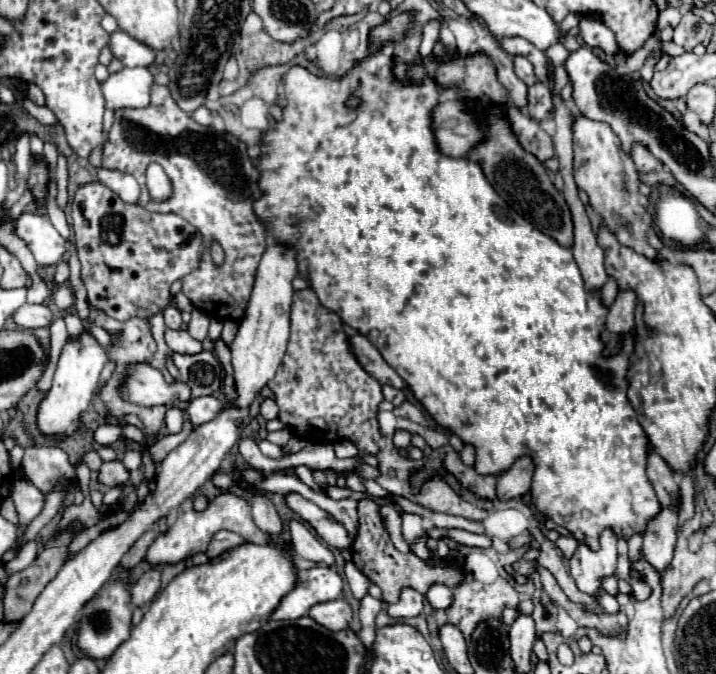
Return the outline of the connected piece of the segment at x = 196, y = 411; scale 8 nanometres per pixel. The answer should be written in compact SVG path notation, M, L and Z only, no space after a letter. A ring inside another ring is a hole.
M200 396L200 398L194 398L186 410L190 414L192 424L200 426L200 424L206 424L212 418L216 418L216 414L222 410L222 402L214 396Z

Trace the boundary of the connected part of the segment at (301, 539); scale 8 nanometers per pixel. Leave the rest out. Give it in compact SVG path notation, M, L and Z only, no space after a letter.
M298 520L288 522L288 530L292 534L292 544L298 556L312 560L316 564L324 564L328 568L336 568L336 558L332 550L324 542L320 542L316 536L312 536L310 530L302 522Z

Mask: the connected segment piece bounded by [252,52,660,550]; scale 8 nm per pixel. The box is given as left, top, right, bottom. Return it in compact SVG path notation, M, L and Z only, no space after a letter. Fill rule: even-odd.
M376 52L376 54L370 54L370 56L366 56L364 60L360 60L354 68L350 68L350 70L348 70L344 76L340 76L340 78L316 76L316 74L312 74L308 68L304 68L304 66L292 66L292 68L288 70L288 74L286 74L284 80L282 80L282 82L284 82L284 94L286 94L286 106L282 106L282 118L280 118L280 120L272 120L272 124L268 126L268 130L262 132L262 140L260 140L262 152L260 152L260 156L258 156L256 168L258 168L258 172L260 172L258 186L260 186L260 192L262 192L262 194L260 194L260 198L256 198L256 202L252 204L256 216L258 216L260 222L266 226L266 232L272 234L274 244L290 246L290 248L296 250L298 276L300 276L302 280L306 280L308 286L316 292L320 304L322 304L324 308L332 310L334 314L340 314L340 318L342 318L344 324L348 324L348 326L356 328L360 334L368 336L368 338L372 340L372 344L380 350L380 354L384 356L384 360L386 360L386 362L400 374L400 378L410 386L410 390L414 392L414 398L416 398L418 402L422 402L422 406L428 410L428 414L430 414L440 426L444 426L444 428L448 428L452 434L456 434L462 442L468 442L468 444L472 444L472 446L476 448L476 470L478 470L480 474L500 474L500 472L508 470L508 468L514 464L514 460L516 460L518 456L528 454L528 456L532 456L534 466L536 466L536 472L534 472L536 478L534 478L534 482L532 482L532 504L538 508L540 514L544 514L546 518L554 520L558 526L568 528L576 540L586 542L592 550L598 550L598 536L600 536L600 532L602 532L606 526L608 526L608 528L614 528L616 536L624 536L624 538L632 536L634 532L644 532L646 522L648 522L652 516L658 514L660 504L658 504L658 500L656 500L656 494L654 494L652 484L650 484L648 478L646 478L646 442L648 442L648 438L646 438L642 426L640 426L638 420L636 420L634 408L630 406L630 402L628 402L628 398L626 398L628 382L626 382L624 378L626 378L626 368L628 368L628 354L632 352L632 344L634 344L632 336L626 336L626 338L624 338L624 346L622 346L622 352L620 352L618 356L610 356L610 358L604 358L604 356L602 356L604 344L600 342L600 330L604 330L604 322L606 322L608 310L606 310L604 306L600 308L600 292L590 292L590 294L588 294L588 292L584 290L584 282L582 282L580 270L576 268L572 250L560 246L556 240L552 240L550 236L542 234L542 232L536 230L530 222L526 222L520 214L516 214L516 212L496 194L496 190L492 190L490 182L484 178L484 172L480 170L480 166L478 166L476 162L472 162L472 160L468 160L468 158L464 158L464 156L462 156L462 158L444 156L444 154L440 152L430 122L432 122L432 110L438 106L438 98L440 98L440 94L442 94L442 86L436 82L436 78L432 78L432 76L424 70L422 62L416 62L416 64L412 64L412 66L406 70L406 80L398 80L398 78L396 78L394 66L396 66L396 62L394 62L394 58L392 58L390 52ZM350 98L360 98L360 106L358 106L356 110L350 110L350 108L346 106L346 102L348 102Z

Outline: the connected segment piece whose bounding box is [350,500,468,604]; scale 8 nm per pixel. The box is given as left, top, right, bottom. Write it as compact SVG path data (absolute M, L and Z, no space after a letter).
M362 500L358 502L358 516L360 516L360 526L358 526L358 534L354 544L350 546L352 552L352 562L356 564L356 568L370 578L372 584L376 584L382 590L382 600L384 602L398 602L400 600L400 590L404 590L404 586L414 588L420 594L426 594L428 588L432 584L446 584L450 588L456 588L458 584L462 584L468 576L468 572L458 566L458 560L452 558L450 562L438 558L436 554L432 554L434 564L418 558L414 552L398 552L396 546L392 544L392 540L388 538L388 530L384 530L384 518L380 518L380 510L378 504L372 500Z

